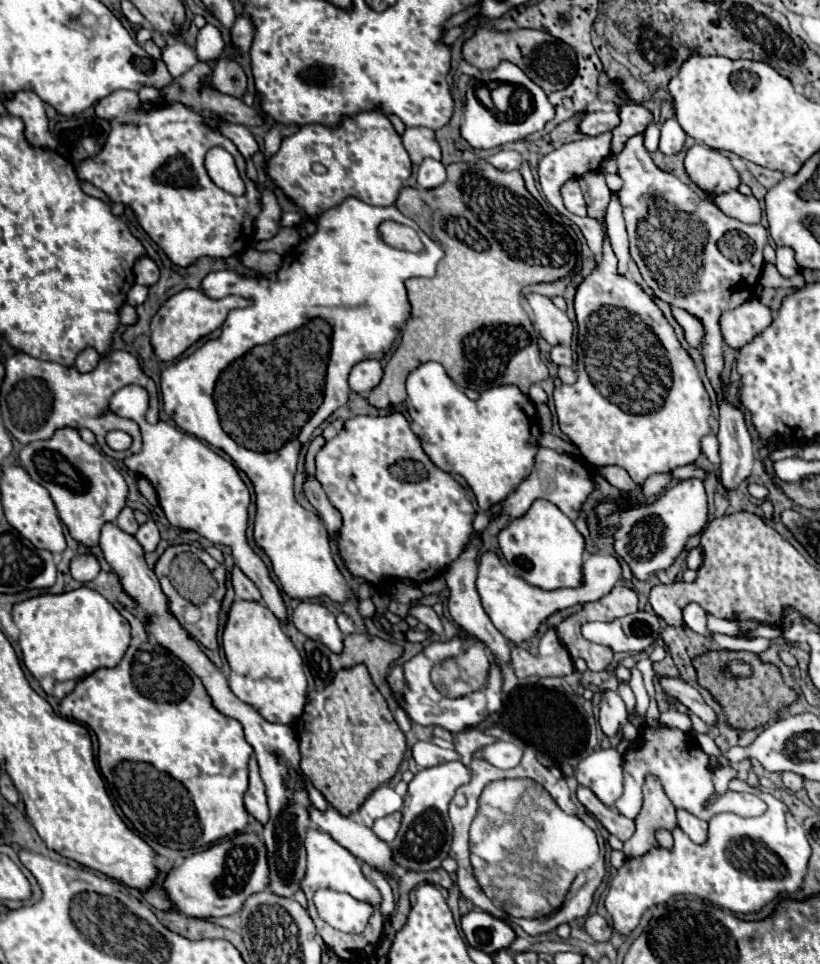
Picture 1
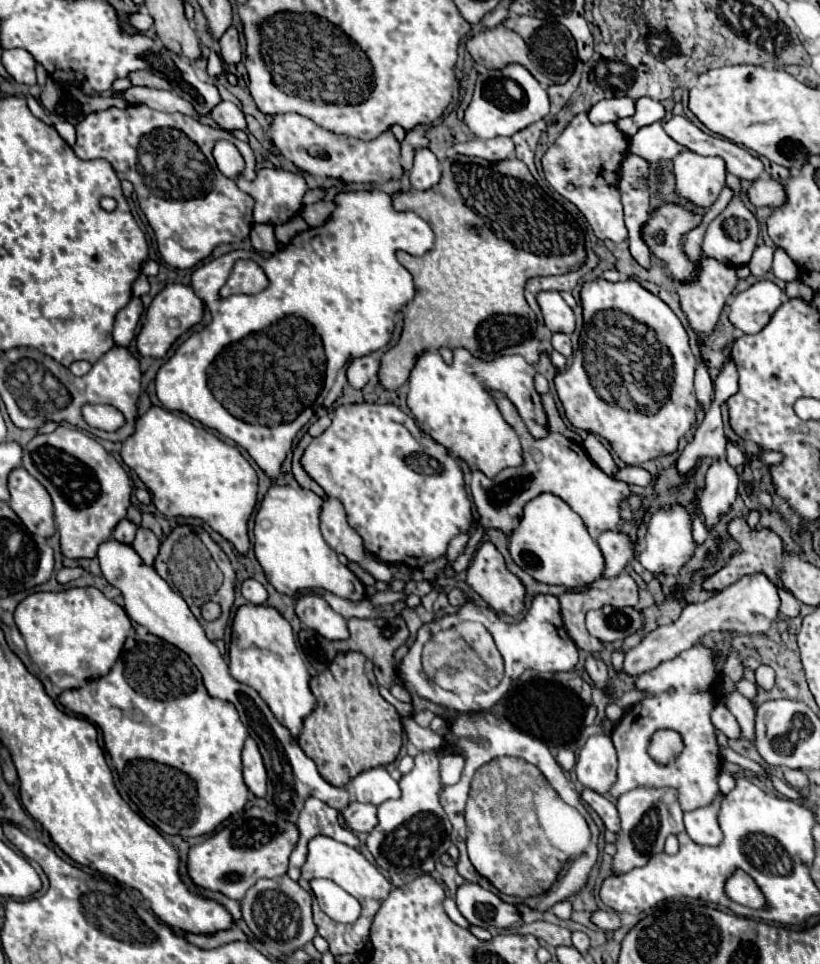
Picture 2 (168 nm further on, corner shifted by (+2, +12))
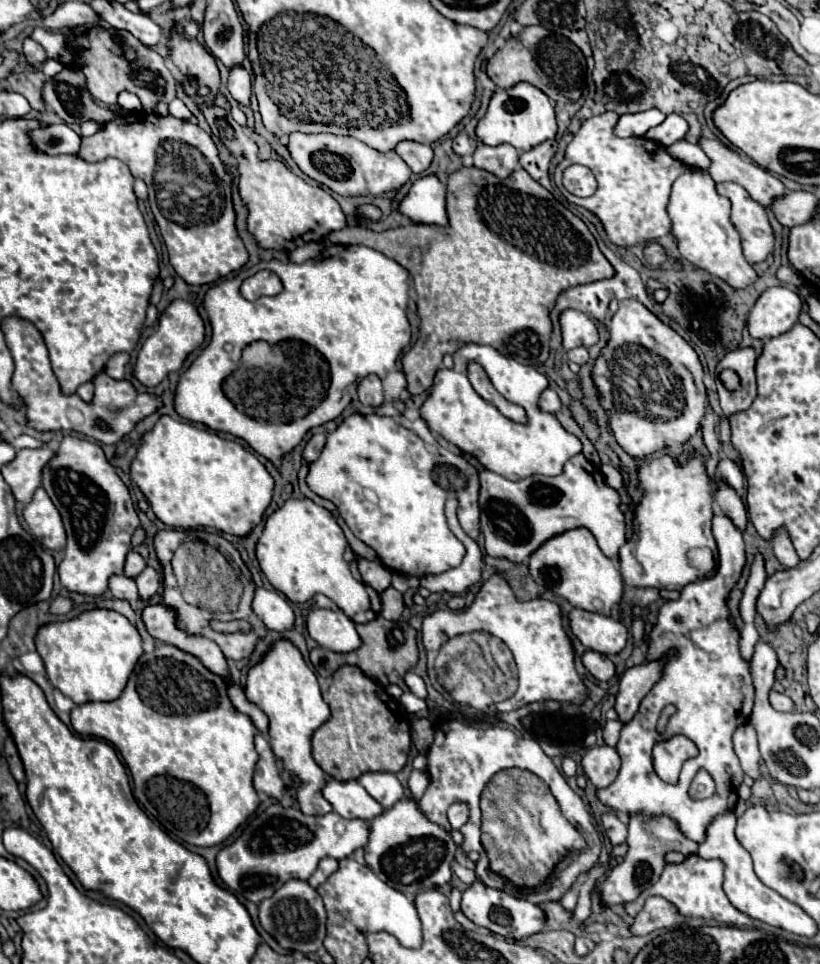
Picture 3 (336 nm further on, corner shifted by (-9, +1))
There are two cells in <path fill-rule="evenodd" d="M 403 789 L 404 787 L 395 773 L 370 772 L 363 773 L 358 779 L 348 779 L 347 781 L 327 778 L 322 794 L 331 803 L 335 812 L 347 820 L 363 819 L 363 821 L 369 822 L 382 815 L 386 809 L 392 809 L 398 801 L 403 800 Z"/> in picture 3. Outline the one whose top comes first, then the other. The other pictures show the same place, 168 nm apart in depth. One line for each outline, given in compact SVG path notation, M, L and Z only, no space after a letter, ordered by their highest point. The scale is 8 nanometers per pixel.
M370 772L363 773L357 781L365 791L377 800L383 808L392 809L398 801L404 799L403 789L395 773L390 772Z
M327 778L322 794L331 803L335 812L347 820L363 819L369 822L385 811L385 808L365 791L357 779L338 781Z

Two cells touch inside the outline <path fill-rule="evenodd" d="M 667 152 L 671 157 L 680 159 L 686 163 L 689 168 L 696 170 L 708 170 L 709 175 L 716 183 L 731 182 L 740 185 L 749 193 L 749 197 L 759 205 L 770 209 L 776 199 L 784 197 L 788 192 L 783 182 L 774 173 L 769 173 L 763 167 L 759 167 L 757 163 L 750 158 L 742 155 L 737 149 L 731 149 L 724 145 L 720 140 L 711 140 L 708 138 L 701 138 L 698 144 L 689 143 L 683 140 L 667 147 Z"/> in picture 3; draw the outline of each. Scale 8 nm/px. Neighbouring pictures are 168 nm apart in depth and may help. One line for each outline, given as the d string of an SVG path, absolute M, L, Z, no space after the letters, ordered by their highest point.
M701 138L698 144L711 161L708 173L716 183L732 181L732 183L740 185L749 193L751 199L759 203L759 205L766 207L766 209L770 209L776 199L784 197L786 192L788 192L783 182L780 181L780 178L776 176L776 174L769 173L769 171L766 171L763 167L759 167L757 163L750 158L746 158L746 156L742 155L737 149L734 150L725 146L724 143L718 139L711 140L708 138Z
M683 140L671 144L671 146L667 147L667 152L671 154L671 157L675 157L675 159L680 159L683 163L686 163L691 169L709 170L711 166L709 157L707 157L699 144Z

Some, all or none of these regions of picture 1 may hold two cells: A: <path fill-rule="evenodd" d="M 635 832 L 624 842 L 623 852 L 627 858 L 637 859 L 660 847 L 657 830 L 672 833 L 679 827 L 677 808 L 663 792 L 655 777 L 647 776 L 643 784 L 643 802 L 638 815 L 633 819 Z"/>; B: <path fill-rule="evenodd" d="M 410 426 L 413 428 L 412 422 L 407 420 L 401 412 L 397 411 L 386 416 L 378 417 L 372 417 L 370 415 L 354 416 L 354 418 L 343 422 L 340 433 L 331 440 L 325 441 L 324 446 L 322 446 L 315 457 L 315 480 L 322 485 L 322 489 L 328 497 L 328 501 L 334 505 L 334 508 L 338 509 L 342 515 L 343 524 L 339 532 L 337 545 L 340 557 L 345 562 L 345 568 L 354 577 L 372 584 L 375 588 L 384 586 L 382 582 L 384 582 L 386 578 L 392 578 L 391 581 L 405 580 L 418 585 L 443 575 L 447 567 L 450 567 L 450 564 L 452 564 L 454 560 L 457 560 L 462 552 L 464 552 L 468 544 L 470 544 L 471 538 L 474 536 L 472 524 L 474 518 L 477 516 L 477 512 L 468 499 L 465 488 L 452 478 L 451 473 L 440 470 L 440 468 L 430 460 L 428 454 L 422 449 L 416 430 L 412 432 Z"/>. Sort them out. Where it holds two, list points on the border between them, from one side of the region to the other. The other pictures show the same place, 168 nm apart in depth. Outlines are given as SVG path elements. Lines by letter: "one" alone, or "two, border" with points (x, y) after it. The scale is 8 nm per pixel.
A: one
B: one

